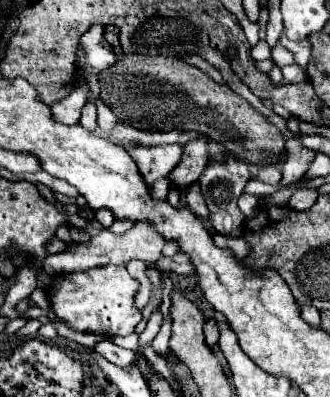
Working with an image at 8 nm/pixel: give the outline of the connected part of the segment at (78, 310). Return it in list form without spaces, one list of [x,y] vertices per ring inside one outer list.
[[[98,266],[86,272],[58,274],[50,278],[46,296],[54,314],[72,330],[78,332],[108,332],[112,336],[128,336],[134,332],[136,324],[142,320],[140,310],[134,306],[134,294],[138,290],[136,280],[128,274],[124,266]]]

